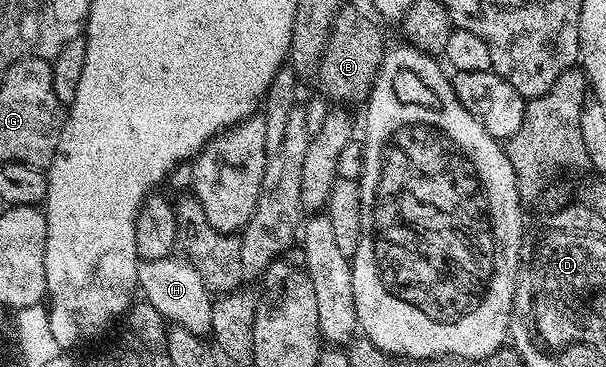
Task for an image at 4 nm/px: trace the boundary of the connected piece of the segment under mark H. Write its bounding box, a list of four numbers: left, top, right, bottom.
[138,256,214,335]

